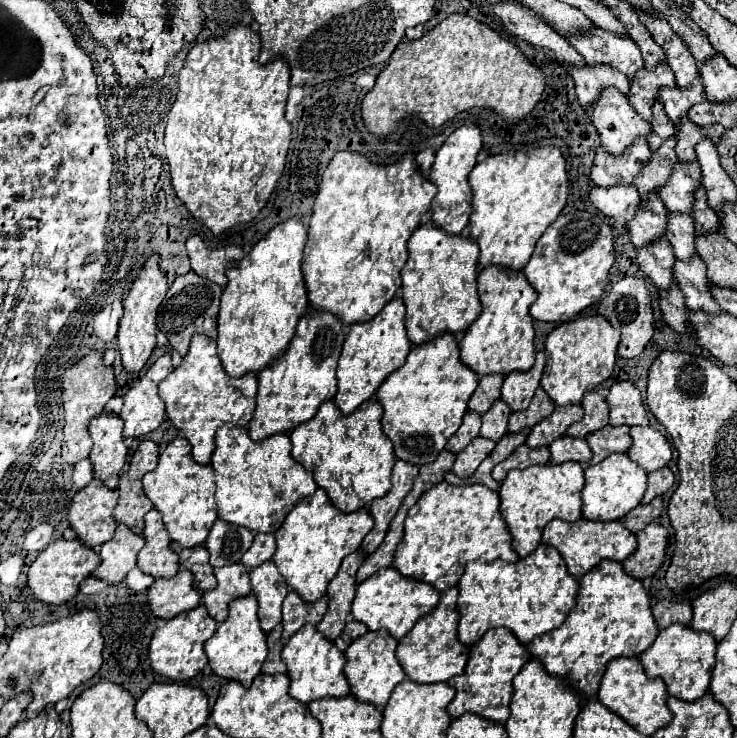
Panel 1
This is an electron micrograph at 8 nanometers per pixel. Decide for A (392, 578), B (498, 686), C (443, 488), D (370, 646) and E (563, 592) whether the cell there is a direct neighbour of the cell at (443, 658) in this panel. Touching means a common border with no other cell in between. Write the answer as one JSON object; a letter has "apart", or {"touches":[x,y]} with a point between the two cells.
{"A":{"touches":[421,617]},"B":{"touches":[459,674]},"C":{"touches":[448,587]},"D":{"touches":[399,661]},"E":{"touches":[458,618]}}

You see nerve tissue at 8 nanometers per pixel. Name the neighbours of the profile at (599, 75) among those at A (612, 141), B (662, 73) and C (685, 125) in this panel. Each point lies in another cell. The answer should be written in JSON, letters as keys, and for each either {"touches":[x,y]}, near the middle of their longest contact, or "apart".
{"A":{"touches":[602,89]},"B":{"touches":[628,86]},"C":"apart"}

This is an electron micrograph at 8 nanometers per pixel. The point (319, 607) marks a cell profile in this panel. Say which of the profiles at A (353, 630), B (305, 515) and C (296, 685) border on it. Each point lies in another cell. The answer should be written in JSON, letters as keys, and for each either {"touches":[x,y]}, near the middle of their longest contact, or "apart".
{"A":"apart","B":{"touches":[303,599]},"C":{"touches":[299,629]}}

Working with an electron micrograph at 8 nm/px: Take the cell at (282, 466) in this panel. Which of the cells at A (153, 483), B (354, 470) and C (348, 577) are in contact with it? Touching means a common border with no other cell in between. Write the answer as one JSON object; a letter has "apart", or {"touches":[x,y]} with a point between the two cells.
{"A":{"touches":[215,491]},"B":{"touches":[300,463]},"C":"apart"}

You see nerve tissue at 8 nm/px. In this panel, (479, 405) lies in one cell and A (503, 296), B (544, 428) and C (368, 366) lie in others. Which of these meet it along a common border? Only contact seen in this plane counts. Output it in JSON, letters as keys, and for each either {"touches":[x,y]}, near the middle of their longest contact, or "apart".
{"A":{"touches":[494,374]},"B":"apart","C":"apart"}

